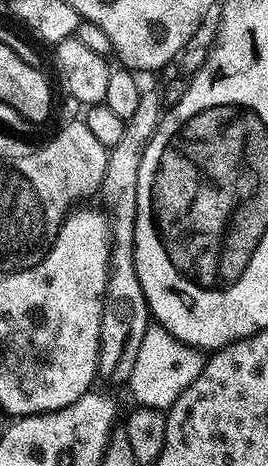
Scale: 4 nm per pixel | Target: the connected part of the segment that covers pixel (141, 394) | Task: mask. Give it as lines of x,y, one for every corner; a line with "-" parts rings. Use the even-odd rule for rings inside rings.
150,325
146,329
146,337
142,337
138,361
134,361
134,373
130,373
127,390
132,390
135,402
141,407
167,409
195,381
198,373
202,373
205,358
201,348
178,341
178,337
174,337
165,327

